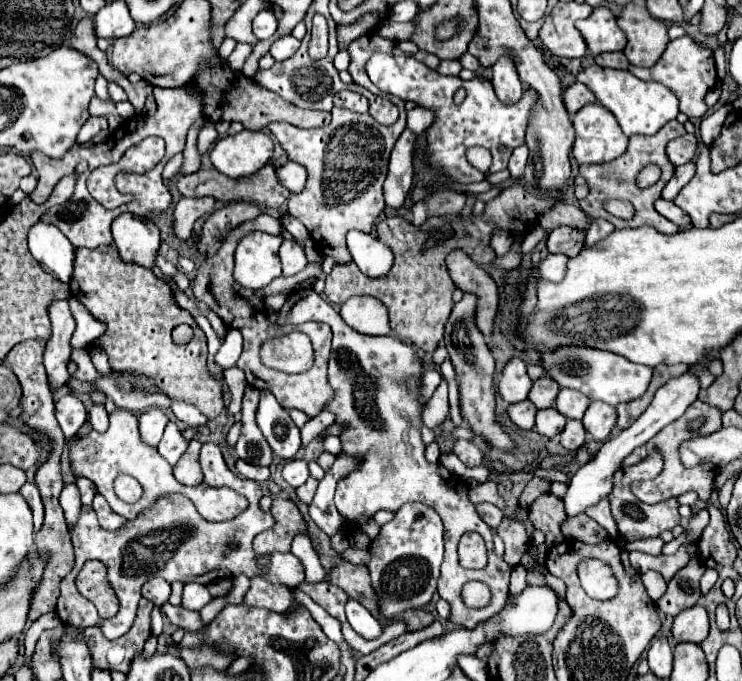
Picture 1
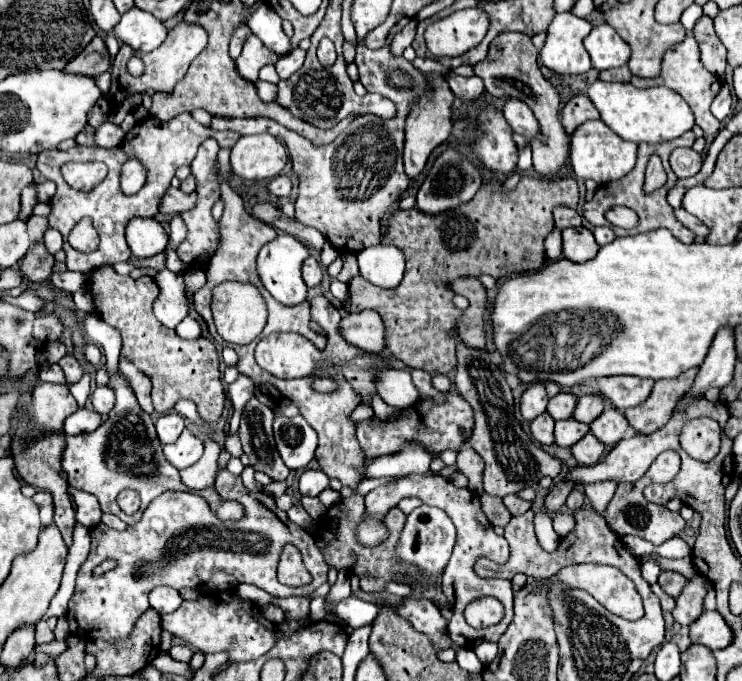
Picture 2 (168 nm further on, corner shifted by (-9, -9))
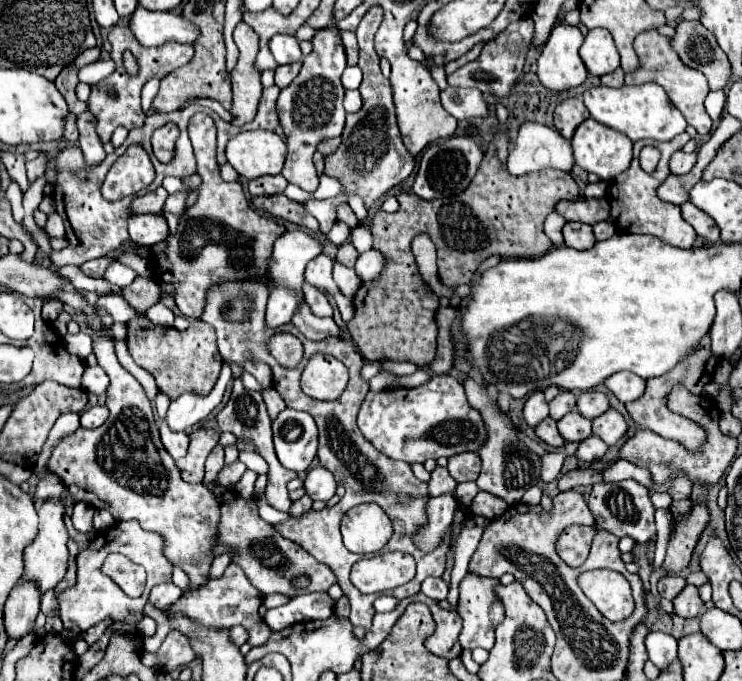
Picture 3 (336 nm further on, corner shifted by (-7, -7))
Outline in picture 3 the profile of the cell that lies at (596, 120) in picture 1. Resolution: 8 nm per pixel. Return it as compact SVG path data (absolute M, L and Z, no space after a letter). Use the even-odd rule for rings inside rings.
M592 118L584 120L576 128L572 148L576 164L606 182L612 182L618 174L622 174L632 160L630 138L606 126L598 126Z

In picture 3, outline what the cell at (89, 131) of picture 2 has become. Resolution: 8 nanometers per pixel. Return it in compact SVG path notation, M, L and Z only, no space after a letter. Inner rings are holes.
M69 113L66 116L65 130L64 130L63 137L66 140L73 141L73 142L78 140L79 134L76 126L76 116L72 113Z

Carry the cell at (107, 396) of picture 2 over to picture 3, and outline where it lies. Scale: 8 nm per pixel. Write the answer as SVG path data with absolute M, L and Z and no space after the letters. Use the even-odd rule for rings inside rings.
M100 366L86 368L86 372L82 376L82 388L86 392L92 392L92 394L106 392L106 388L108 388L108 376L106 376L106 372Z

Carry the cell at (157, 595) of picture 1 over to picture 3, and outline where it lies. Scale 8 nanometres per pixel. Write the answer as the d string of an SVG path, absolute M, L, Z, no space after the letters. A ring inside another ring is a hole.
M168 582L168 584L158 584L158 586L154 586L152 592L150 592L150 604L156 606L156 608L160 608L160 610L166 610L166 608L170 608L180 596L182 596L182 590L180 590L176 584L172 584L172 582Z

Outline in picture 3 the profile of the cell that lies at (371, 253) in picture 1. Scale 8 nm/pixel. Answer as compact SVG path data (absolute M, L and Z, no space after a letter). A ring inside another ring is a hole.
M368 250L368 252L358 256L354 270L356 270L360 280L364 280L364 282L374 280L384 270L384 258L382 258L382 254L378 250Z

